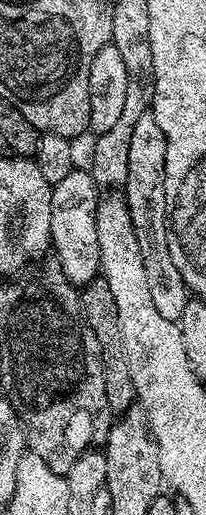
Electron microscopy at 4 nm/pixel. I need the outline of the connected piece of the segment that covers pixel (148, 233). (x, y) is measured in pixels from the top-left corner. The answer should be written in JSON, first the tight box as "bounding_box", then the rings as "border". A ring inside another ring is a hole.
{"bounding_box":[125,112,189,322],"border":[[[148,112],[141,115],[137,127],[133,127],[133,139],[129,142],[129,171],[125,196],[129,215],[133,219],[133,231],[137,231],[137,243],[141,247],[141,259],[145,263],[145,275],[149,275],[149,291],[161,319],[179,322],[181,311],[189,300],[189,290],[181,271],[169,255],[167,242],[167,204],[165,203],[165,135],[157,127],[157,119]]]}

